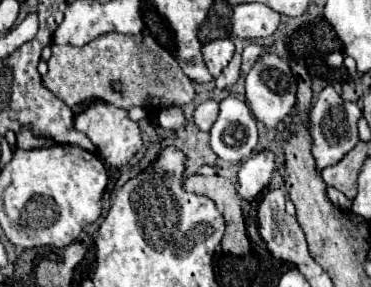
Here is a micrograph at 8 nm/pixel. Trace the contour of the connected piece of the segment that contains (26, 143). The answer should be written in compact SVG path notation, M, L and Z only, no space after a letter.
M23 131L23 135L17 135L17 147L19 149L39 149L39 147L47 147L53 141L47 137L35 137L31 135L31 131Z

